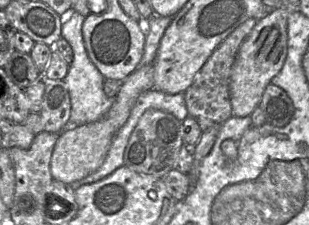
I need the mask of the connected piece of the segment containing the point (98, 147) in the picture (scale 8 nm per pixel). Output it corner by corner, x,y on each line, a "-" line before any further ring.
139,66
121,83
109,111
98,121
78,127
66,127
58,137
52,153
50,170
52,177
60,182
71,184
95,172
103,164
112,139
117,131
126,123
138,97
154,88
154,66

